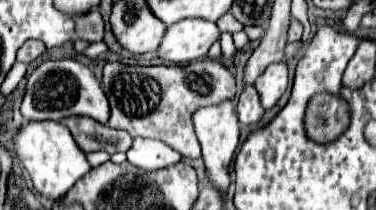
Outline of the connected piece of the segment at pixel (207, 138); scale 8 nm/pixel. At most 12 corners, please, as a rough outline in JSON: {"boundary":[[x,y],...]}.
{"boundary":[[236,102],[192,116],[208,178],[230,184],[228,164],[240,142]]}

